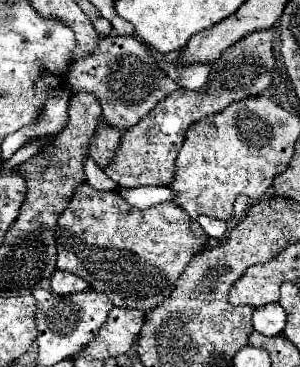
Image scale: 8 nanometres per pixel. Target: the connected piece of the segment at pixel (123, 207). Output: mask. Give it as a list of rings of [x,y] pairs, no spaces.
[[[82,183],[74,191],[66,211],[58,217],[56,247],[58,269],[86,279],[94,291],[106,293],[116,307],[130,307],[148,313],[170,297],[190,259],[208,247],[208,237],[194,235],[190,215],[186,215],[186,211],[182,211],[176,203],[162,203],[140,211],[130,207],[116,191],[98,191],[88,183]]]

